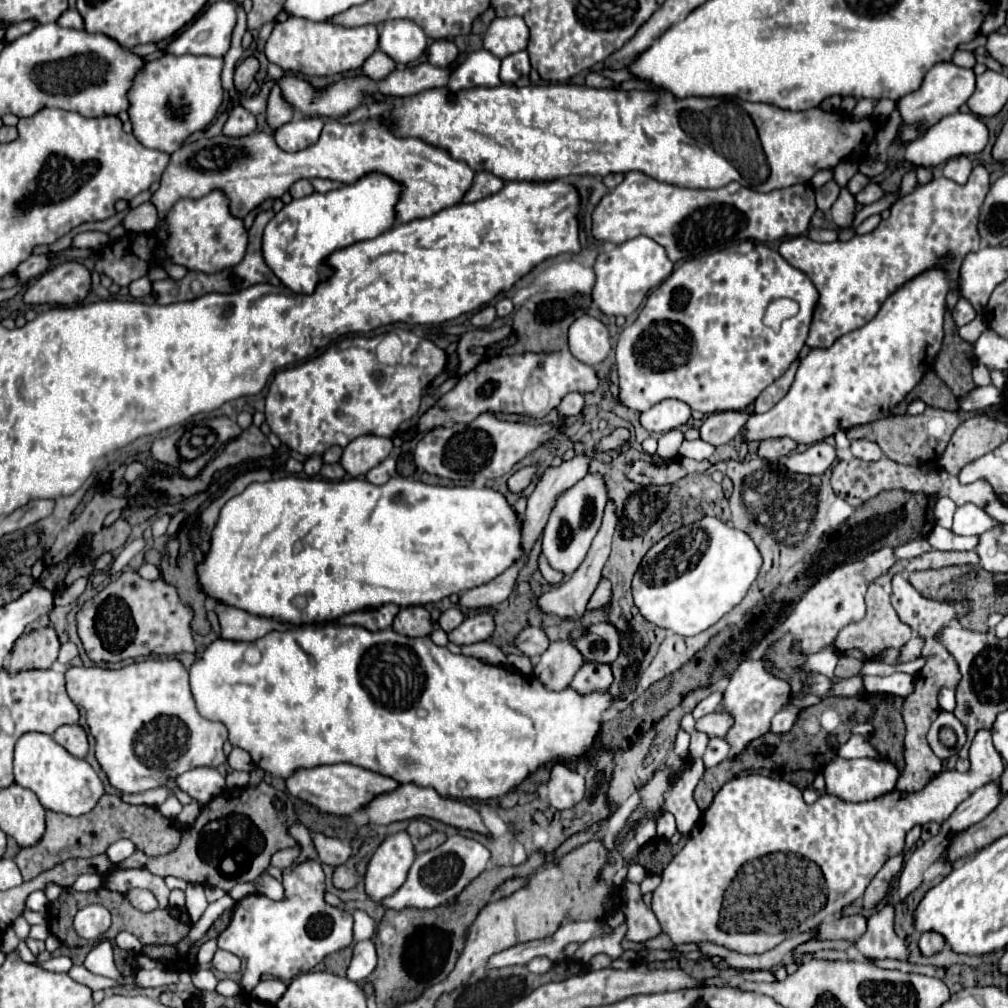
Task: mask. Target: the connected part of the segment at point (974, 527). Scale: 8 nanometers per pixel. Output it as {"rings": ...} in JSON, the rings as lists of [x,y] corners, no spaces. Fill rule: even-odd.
{"rings":[[[962,505],[955,511],[952,532],[960,536],[980,535],[994,525],[998,525],[998,521],[988,517],[982,507]]]}

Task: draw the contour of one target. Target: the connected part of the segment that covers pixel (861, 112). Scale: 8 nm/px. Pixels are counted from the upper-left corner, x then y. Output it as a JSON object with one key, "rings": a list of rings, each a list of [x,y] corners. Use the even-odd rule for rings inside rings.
{"rings":[[[860,99],[858,105],[856,105],[854,111],[852,111],[852,117],[854,117],[854,119],[870,117],[870,115],[872,115],[872,109],[874,109],[874,101],[872,101],[872,99]]]}

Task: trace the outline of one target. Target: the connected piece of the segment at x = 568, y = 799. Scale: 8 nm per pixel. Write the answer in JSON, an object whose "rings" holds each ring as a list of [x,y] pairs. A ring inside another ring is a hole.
{"rings":[[[556,763],[548,781],[548,797],[550,805],[558,811],[572,809],[576,803],[584,799],[584,777],[562,763]]]}

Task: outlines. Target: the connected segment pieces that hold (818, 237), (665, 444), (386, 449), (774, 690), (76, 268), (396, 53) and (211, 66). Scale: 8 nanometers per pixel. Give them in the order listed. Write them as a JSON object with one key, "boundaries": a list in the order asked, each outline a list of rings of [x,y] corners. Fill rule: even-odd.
{"boundaries":[[[[811,229],[808,237],[818,242],[833,242],[838,239],[838,234],[835,230],[830,229]]],[[[672,429],[658,439],[658,451],[656,453],[662,457],[676,457],[682,441],[684,441],[684,433],[680,429]]],[[[358,437],[354,439],[340,459],[340,465],[350,477],[366,475],[372,467],[382,463],[392,451],[392,441],[384,437]]],[[[758,657],[758,659],[748,659],[740,663],[740,667],[732,673],[730,683],[726,685],[724,691],[724,701],[722,707],[734,715],[734,725],[726,735],[726,741],[732,745],[730,755],[738,755],[744,751],[744,745],[764,733],[770,731],[770,719],[782,709],[782,705],[791,696],[791,687],[784,679],[778,679],[772,669],[772,661]]],[[[66,261],[40,275],[34,281],[34,285],[28,287],[24,301],[30,305],[36,303],[76,305],[88,297],[90,289],[92,289],[90,269],[78,261]]],[[[392,19],[382,25],[378,49],[388,53],[396,63],[416,61],[428,47],[424,29],[410,19]]],[[[164,55],[160,59],[148,61],[146,67],[136,75],[134,85],[130,89],[130,121],[134,125],[136,139],[150,149],[158,149],[164,153],[172,153],[182,147],[182,143],[196,131],[202,131],[218,113],[222,105],[222,81],[220,73],[224,67],[222,57],[206,57],[206,55]]]]}

